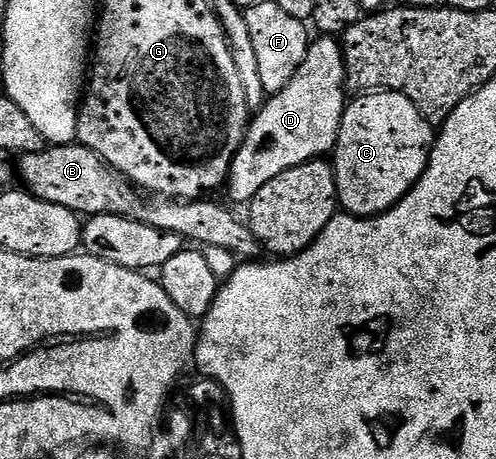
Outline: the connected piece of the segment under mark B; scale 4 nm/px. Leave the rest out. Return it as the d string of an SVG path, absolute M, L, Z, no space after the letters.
M50 145L39 153L21 154L19 161L22 162L16 165L16 173L17 176L18 173L22 176L21 184L35 197L48 203L68 207L79 215L115 213L121 217L131 217L133 221L142 221L145 225L172 231L187 242L199 246L211 245L214 249L235 253L242 257L238 259L254 259L259 256L260 246L254 232L232 210L210 201L214 199L147 199L99 153L83 145Z

